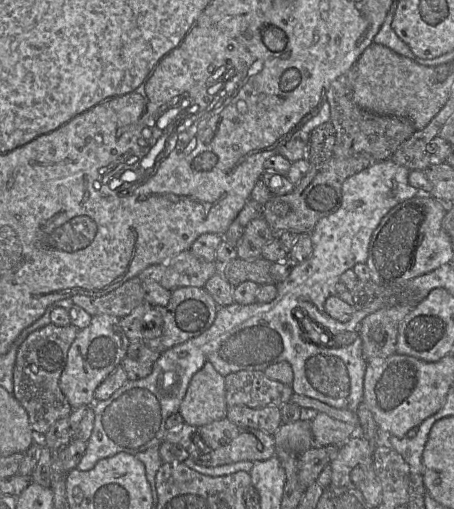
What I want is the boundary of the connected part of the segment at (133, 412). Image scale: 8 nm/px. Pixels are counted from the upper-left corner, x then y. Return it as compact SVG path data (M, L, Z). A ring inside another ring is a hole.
M392 159L375 161L368 168L348 177L342 184L343 201L340 209L329 216L320 219L314 230L310 233L313 242L312 255L304 262L299 263L283 282L276 284L277 297L269 303L255 302L250 305L233 303L229 306L219 307L216 318L211 327L200 336L190 338L186 342L174 346L160 354L160 357L152 365L152 372L147 377L127 382L115 391L108 399L95 401L94 427L87 441L84 456L77 469L88 471L95 464L107 457L119 452L136 455L153 446L159 446L164 441L167 418L179 412L191 379L206 364L210 363L223 377L238 371L265 371L269 366L287 361L293 369L294 378L291 388L294 393L318 400L337 409L348 409L356 412L364 398L364 376L367 361L363 357L362 338L360 326L362 320L368 315L367 311L354 311L351 319L339 322L331 318L325 311L324 305L329 297L338 297L336 284L341 276L355 265L366 263L370 240L374 230L382 218L397 204L418 195L419 190L409 184L410 170L396 164ZM344 332L357 332L358 336L350 345L339 346L337 336ZM327 338L323 346L316 343L315 339ZM316 355L336 356L340 358L350 377L350 394L348 398L334 399L317 391L308 381L306 376L306 361Z

